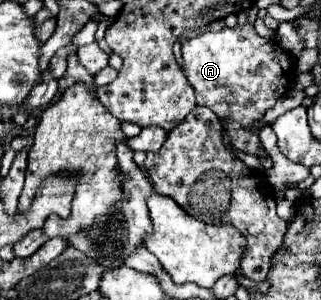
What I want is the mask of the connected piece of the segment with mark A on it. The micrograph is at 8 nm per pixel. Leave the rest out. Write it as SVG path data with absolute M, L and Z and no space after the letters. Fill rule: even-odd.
M251 23L243 27L207 31L195 39L187 39L183 41L181 51L185 75L195 89L197 105L209 107L227 121L227 131L235 149L243 153L265 155L259 135L249 131L249 127L257 125L265 111L289 91L289 81L293 75L291 57L277 45L275 39L259 37Z

